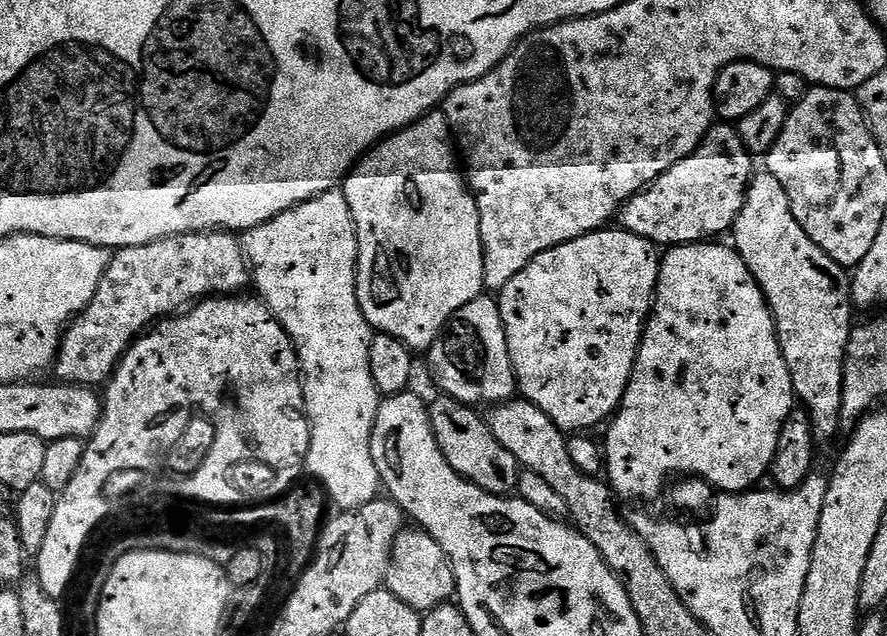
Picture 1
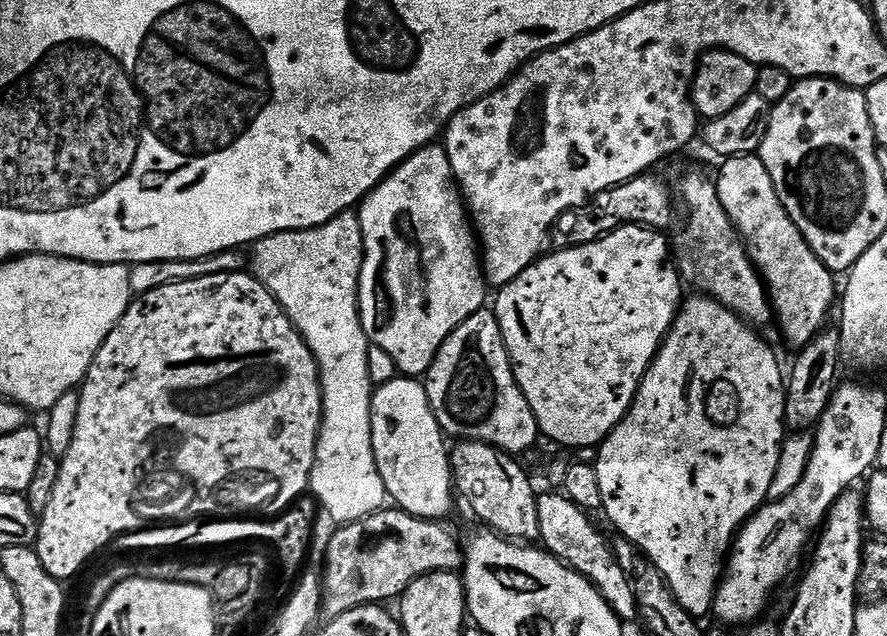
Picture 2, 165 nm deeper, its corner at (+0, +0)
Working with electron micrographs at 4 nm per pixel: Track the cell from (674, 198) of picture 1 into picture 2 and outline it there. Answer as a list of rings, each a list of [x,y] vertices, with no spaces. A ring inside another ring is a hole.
[[[652,174],[635,176],[625,184],[608,188],[593,196],[591,201],[581,208],[573,208],[554,222],[550,233],[550,244],[553,249],[577,248],[607,236],[615,228],[626,224],[638,224],[653,230],[664,230],[672,220],[668,209],[668,192],[652,177]]]

